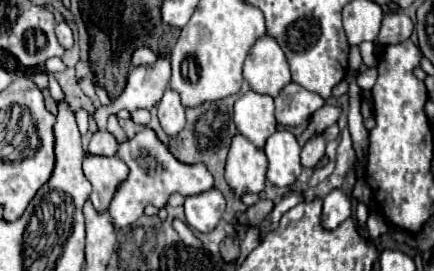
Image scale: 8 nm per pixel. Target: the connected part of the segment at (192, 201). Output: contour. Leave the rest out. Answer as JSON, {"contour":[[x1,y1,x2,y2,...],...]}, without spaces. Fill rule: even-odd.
{"contour":[[210,188,206,192,188,196,184,202,186,222,198,232,210,232,218,224,224,206,224,196,218,188]]}

